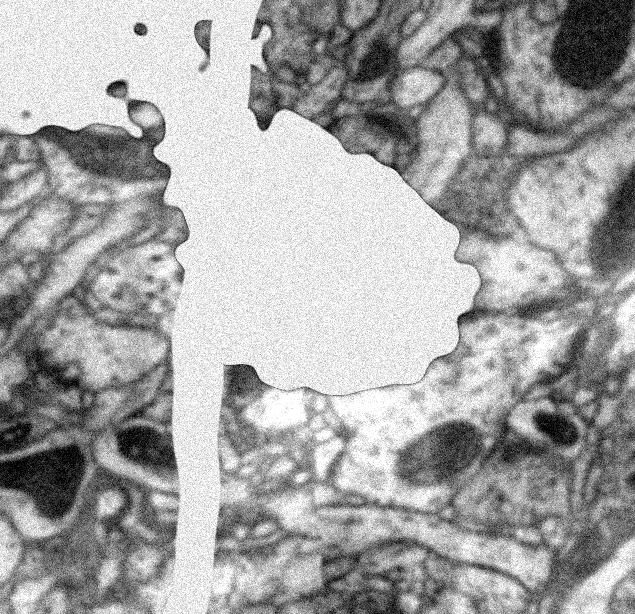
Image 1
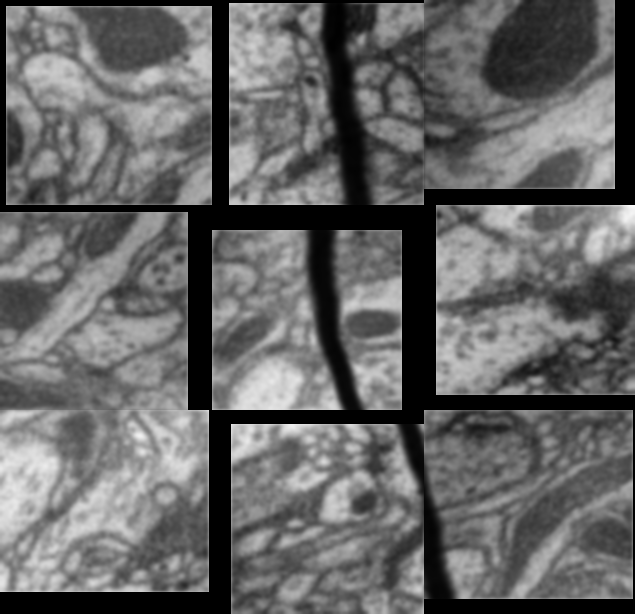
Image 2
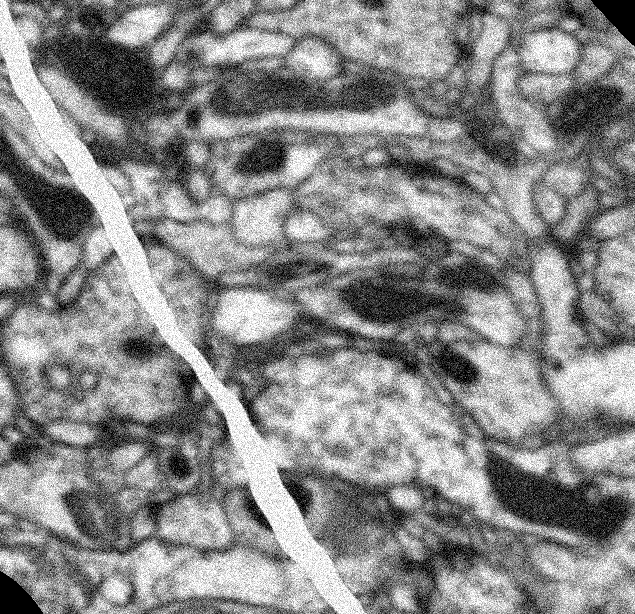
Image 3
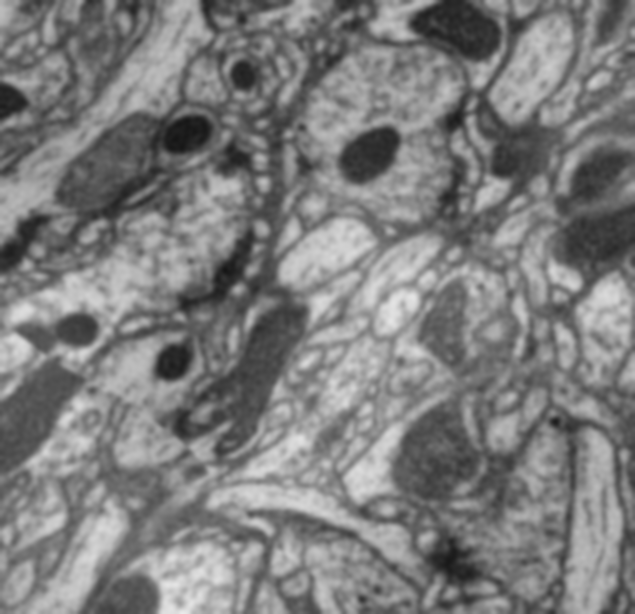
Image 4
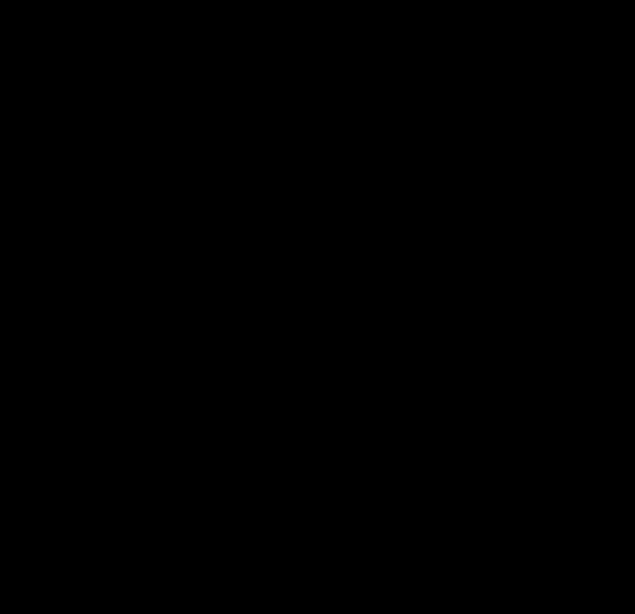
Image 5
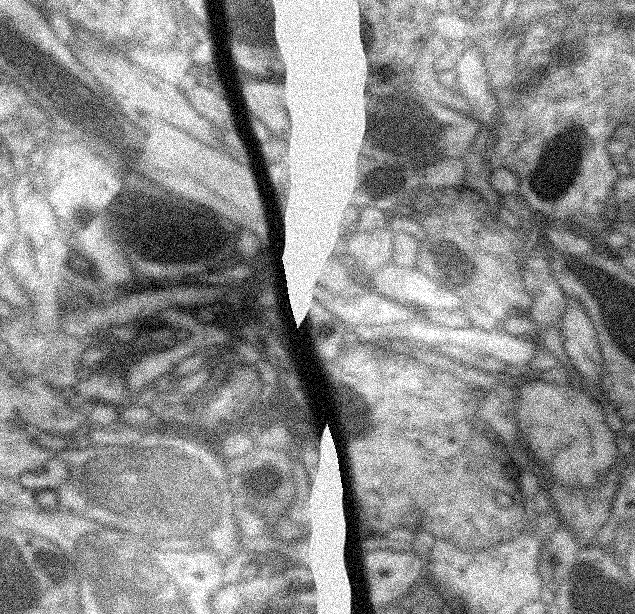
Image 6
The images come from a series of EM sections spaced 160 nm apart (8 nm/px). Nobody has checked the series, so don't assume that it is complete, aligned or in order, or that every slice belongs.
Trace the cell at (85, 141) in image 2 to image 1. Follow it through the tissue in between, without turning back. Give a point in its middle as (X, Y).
(31, 187)

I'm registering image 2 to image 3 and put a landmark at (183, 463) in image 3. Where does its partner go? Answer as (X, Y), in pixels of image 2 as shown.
(380, 505)

